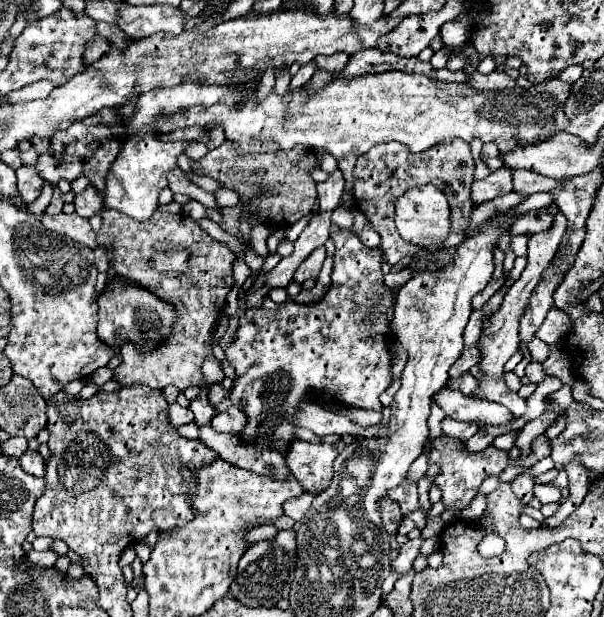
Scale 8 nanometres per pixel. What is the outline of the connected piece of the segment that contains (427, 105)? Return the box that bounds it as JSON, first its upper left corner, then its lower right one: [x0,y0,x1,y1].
[158,72,570,192]

